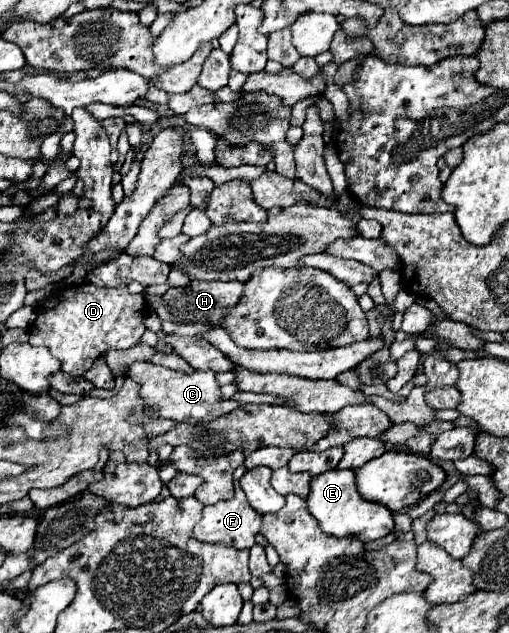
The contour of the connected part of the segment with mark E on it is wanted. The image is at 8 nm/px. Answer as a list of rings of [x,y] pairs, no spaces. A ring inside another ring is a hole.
[[[331,469],[313,477],[311,493],[307,497],[307,507],[309,507],[309,513],[319,521],[321,529],[335,537],[353,535],[353,537],[359,537],[361,541],[375,541],[395,529],[393,513],[385,505],[365,501],[359,495],[355,473],[351,469]]]

